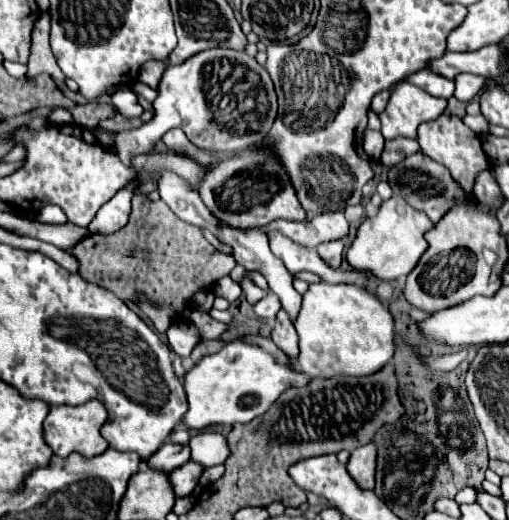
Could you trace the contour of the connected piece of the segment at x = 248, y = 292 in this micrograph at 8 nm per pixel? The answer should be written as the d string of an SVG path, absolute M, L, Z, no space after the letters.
M243 282L241 288L243 288L243 294L245 294L245 298L247 298L249 304L255 304L255 302L259 302L261 298L265 298L265 294L269 294L269 290L261 290L261 288L257 288L257 286L251 284L251 282Z

